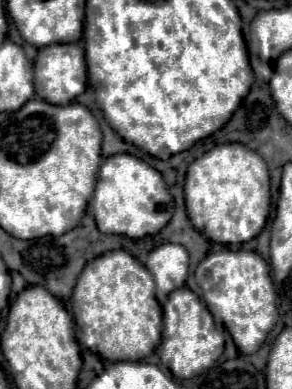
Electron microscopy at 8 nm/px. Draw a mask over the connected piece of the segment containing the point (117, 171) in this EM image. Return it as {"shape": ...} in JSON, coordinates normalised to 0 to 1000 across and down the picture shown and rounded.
{"shape":[[[404,393],[370,404],[336,440],[336,470],[308,517],[308,542],[322,548],[329,578],[349,599],[486,614],[534,604],[589,563],[596,512],[575,496],[562,455],[527,429],[459,398]]]}

